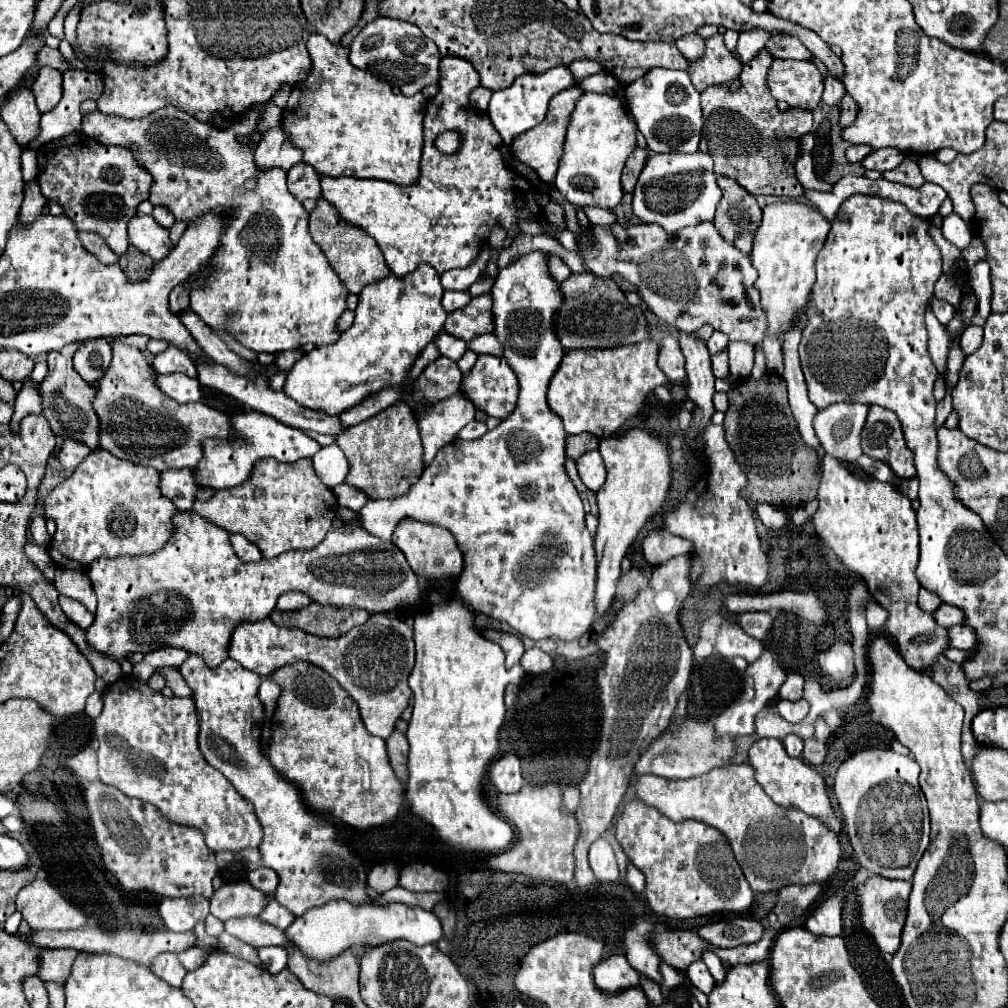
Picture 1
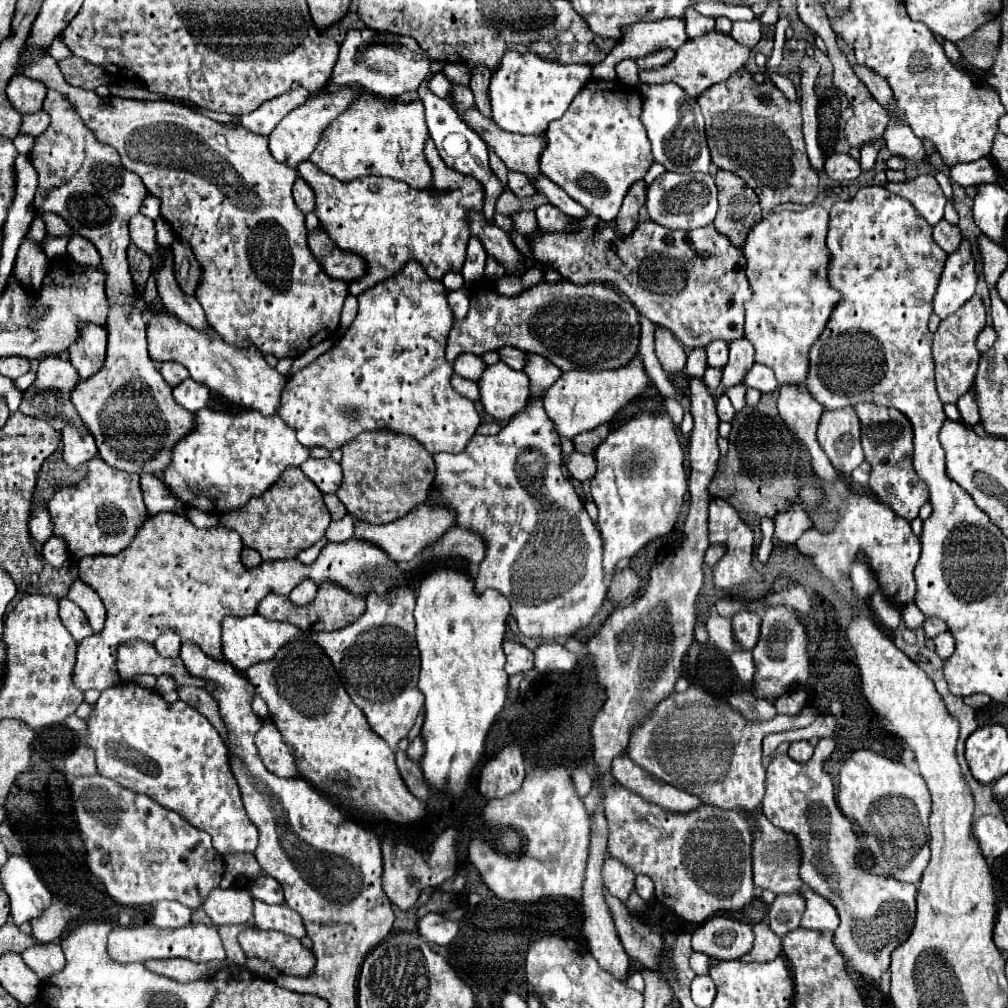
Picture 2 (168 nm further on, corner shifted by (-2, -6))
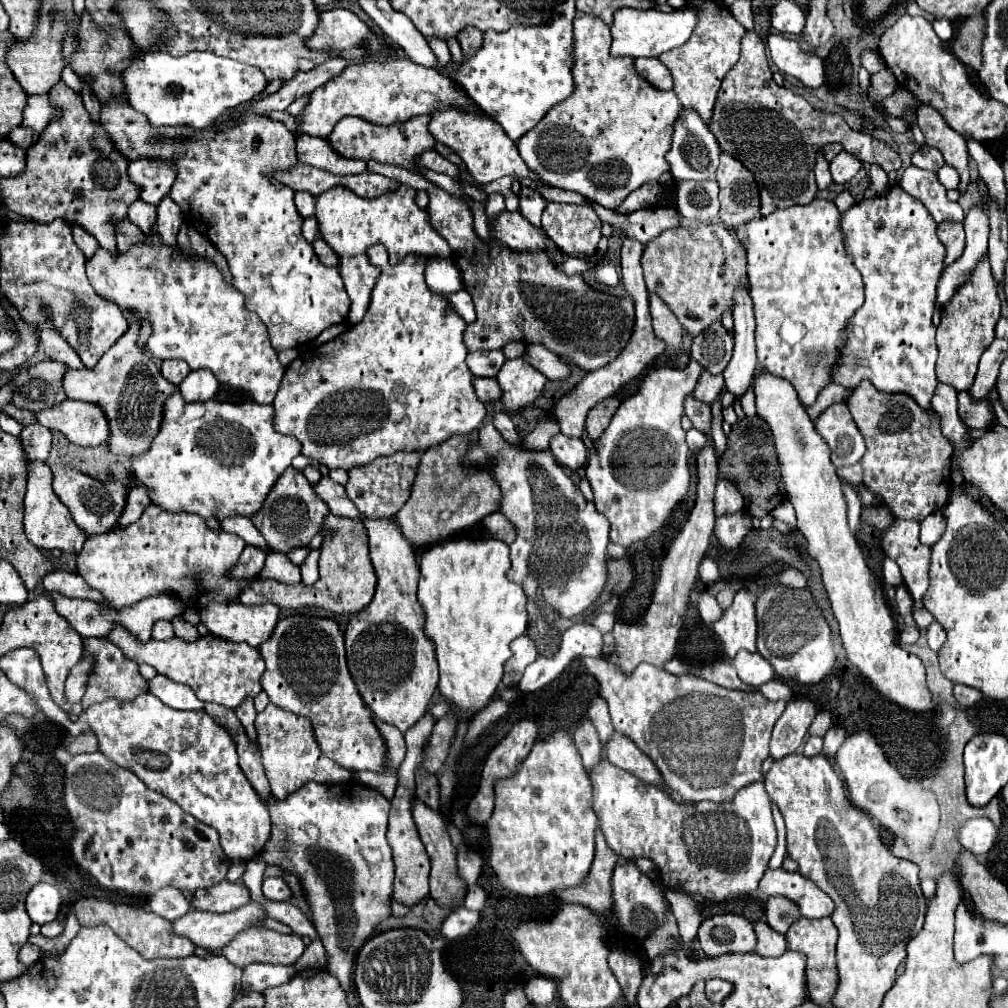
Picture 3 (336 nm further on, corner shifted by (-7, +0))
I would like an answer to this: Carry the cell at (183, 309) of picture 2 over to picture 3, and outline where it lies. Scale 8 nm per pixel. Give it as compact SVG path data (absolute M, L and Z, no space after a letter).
M164 196L156 208L158 208L156 228L158 228L160 238L164 240L164 244L168 244L172 248L178 248L178 244L176 244L176 230L184 222L180 206L176 206L176 202L170 196Z

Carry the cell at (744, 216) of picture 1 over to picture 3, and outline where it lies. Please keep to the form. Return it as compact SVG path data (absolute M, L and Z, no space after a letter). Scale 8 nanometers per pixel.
M722 152L716 172L720 186L720 220L728 228L740 228L760 216L758 184L736 158Z

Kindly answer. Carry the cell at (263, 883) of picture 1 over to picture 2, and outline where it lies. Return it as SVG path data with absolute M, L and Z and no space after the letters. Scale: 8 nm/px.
M259 876L251 884L251 896L265 904L283 904L283 888L271 876Z

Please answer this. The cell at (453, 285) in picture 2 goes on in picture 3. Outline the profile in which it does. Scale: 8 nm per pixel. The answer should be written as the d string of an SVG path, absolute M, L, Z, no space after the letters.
M428 258L424 274L428 288L434 294L448 296L462 288L460 270L456 270L456 264L450 258Z

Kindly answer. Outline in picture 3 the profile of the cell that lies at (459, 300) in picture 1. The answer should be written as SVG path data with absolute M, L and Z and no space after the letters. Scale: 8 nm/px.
M460 290L456 294L450 294L446 298L446 302L450 304L450 308L460 316L464 318L468 324L472 324L476 320L476 312L474 312L474 302L470 298L470 294L466 290Z

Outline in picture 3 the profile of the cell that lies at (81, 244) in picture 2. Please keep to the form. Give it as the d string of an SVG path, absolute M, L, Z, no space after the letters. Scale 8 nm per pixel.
M72 226L72 236L74 236L74 242L76 242L76 246L84 252L84 256L86 258L90 258L98 248L100 248L100 244L96 242L96 238L92 238L92 234L88 234L84 228L80 228L80 226Z

